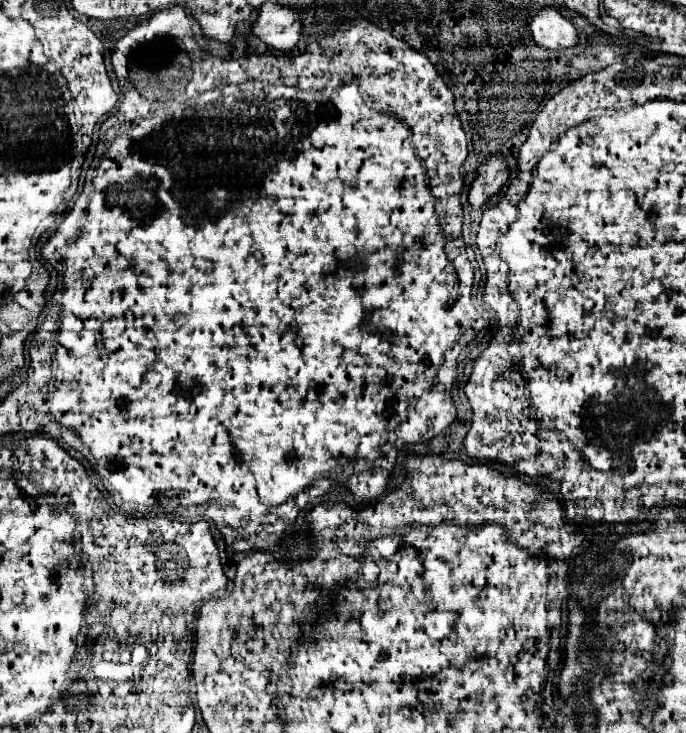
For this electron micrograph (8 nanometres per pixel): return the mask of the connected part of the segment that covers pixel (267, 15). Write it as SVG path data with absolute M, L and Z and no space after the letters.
M268 1L259 9L259 17L253 23L253 33L279 51L291 51L302 34L300 15L295 12L290 7Z

